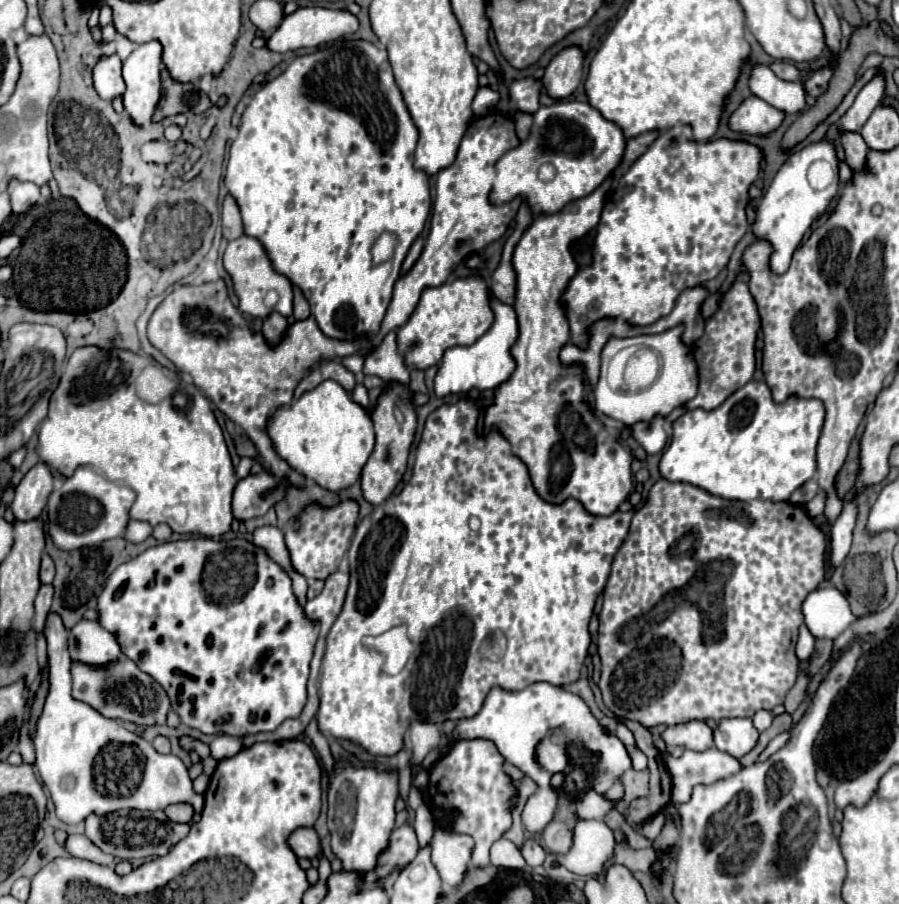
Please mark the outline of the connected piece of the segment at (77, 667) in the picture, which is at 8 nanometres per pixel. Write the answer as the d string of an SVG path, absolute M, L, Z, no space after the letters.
M128 658L114 660L114 664L106 664L106 668L94 668L90 664L72 662L72 682L74 682L72 688L74 698L90 704L106 718L128 720L134 724L148 724L148 726L166 722L166 714L170 710L166 690Z

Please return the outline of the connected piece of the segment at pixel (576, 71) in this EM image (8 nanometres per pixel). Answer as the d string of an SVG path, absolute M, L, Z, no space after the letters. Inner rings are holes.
M564 48L544 70L542 84L552 100L562 100L574 94L582 78L582 52Z

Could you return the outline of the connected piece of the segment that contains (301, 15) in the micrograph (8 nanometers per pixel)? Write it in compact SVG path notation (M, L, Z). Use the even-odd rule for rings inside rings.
M298 8L294 14L288 14L280 28L272 32L268 40L268 48L274 52L290 52L298 48L314 48L330 40L338 40L342 36L354 34L358 30L358 18L344 10L332 10L332 8Z

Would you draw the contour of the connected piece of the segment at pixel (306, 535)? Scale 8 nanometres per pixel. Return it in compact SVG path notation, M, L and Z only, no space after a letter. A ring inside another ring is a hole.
M342 500L340 504L330 508L322 508L320 504L308 504L306 508L302 508L302 512L298 512L284 528L292 566L306 578L326 580L330 574L338 570L354 536L356 520L358 504L354 500Z

